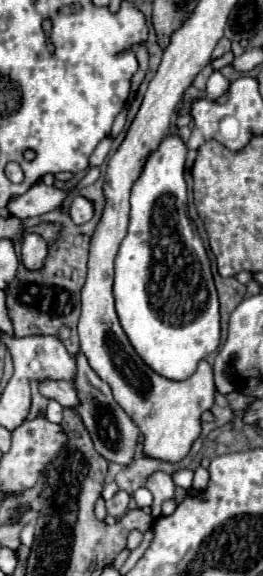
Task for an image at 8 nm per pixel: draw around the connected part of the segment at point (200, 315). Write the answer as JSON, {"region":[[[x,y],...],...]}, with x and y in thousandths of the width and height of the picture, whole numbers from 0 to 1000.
{"region":[[[639,234],[563,273],[548,300],[502,325],[494,391],[441,443],[433,484],[441,543],[479,585],[555,634],[662,661],[722,655],[753,627],[837,599],[806,460],[707,359],[707,262],[677,234]]]}

